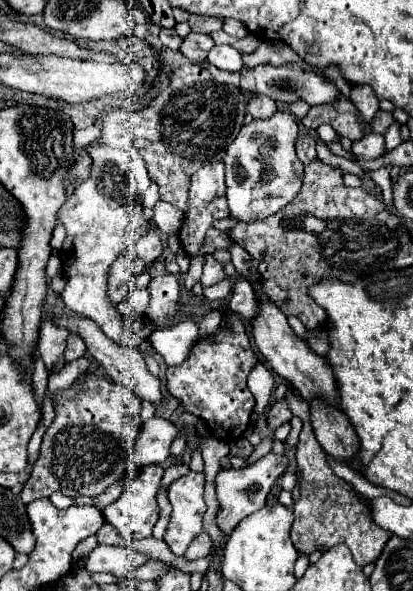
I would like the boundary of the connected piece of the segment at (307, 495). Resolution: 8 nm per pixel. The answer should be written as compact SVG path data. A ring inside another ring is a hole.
M289 391L289 405L295 415L301 417L303 421L303 431L299 435L299 445L297 445L297 485L291 491L295 505L295 521L291 527L291 541L297 547L299 553L313 553L313 551L327 551L333 545L345 543L357 565L367 565L373 563L385 543L391 539L389 531L383 531L373 523L373 515L369 511L367 501L363 499L361 493L357 493L351 483L345 479L337 477L327 461L327 453L321 449L313 435L313 425L309 423L309 403L307 401L297 401L293 393Z

